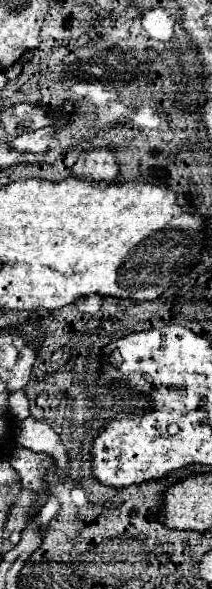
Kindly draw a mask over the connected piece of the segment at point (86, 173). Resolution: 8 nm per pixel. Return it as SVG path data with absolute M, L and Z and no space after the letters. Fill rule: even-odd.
M91 149L83 153L73 165L73 177L81 177L87 181L115 181L119 173L119 165L109 149Z

